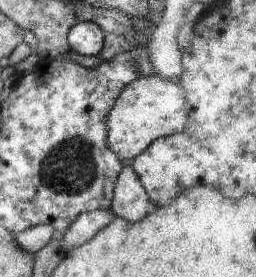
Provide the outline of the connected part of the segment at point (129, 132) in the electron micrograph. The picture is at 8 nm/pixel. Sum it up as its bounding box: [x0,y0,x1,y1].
[107,74,187,163]

